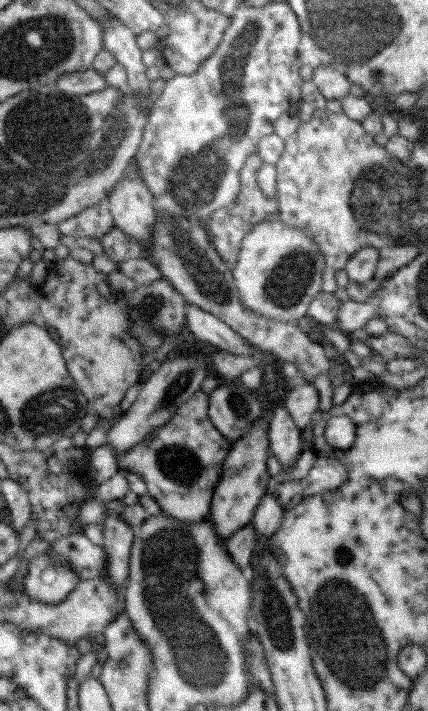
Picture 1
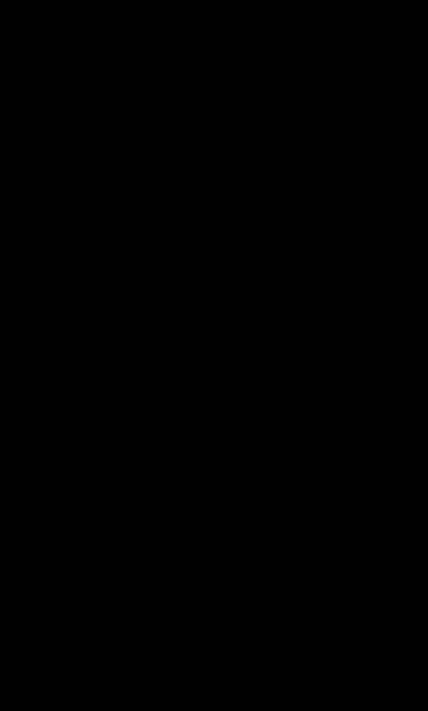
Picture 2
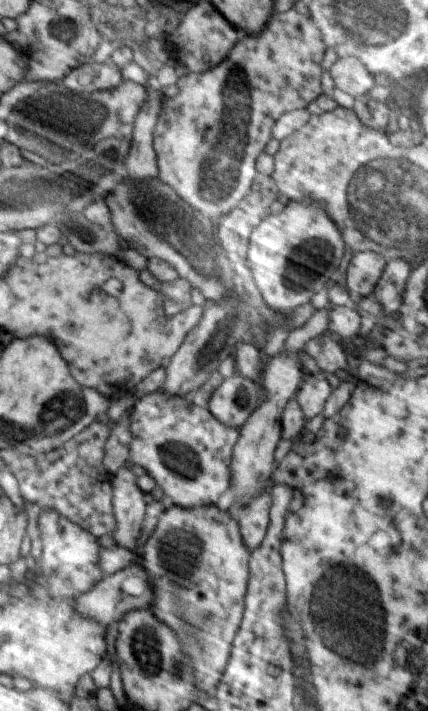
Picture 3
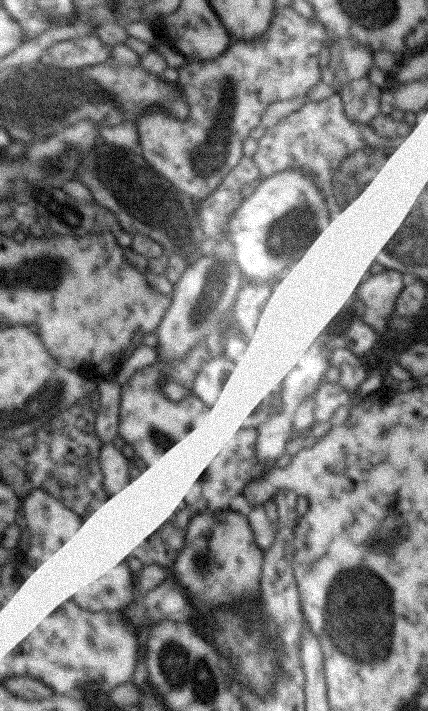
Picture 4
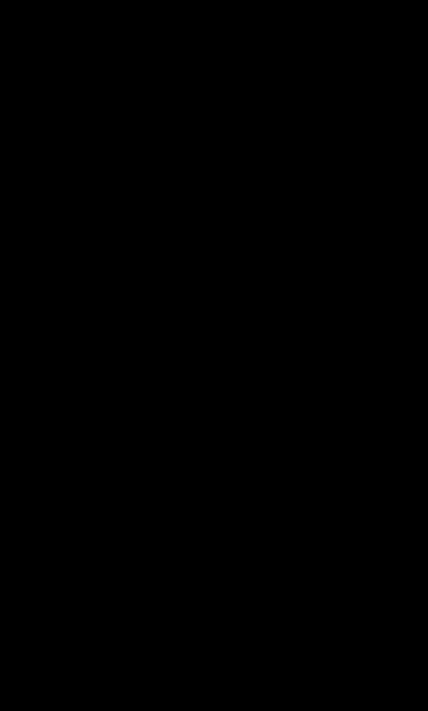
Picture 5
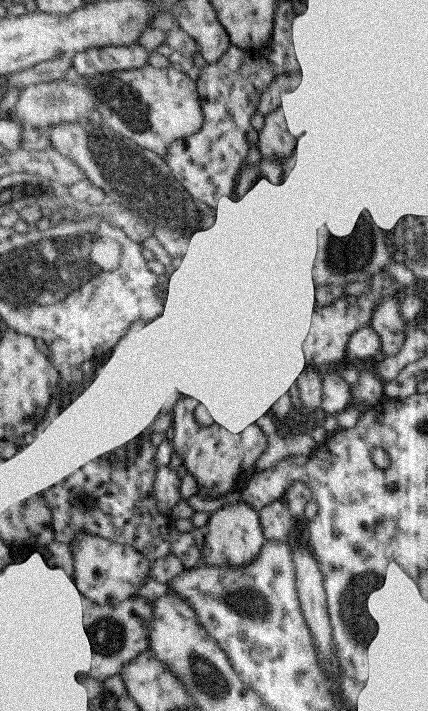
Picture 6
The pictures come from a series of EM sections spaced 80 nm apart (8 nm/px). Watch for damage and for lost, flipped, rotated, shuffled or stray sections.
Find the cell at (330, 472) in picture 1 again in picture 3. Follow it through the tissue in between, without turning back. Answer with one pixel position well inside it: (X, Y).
(255, 696)

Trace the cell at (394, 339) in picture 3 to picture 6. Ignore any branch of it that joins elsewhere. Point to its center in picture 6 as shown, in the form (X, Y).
(405, 385)

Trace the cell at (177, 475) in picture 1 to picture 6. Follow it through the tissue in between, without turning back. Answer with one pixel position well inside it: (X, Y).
(224, 456)

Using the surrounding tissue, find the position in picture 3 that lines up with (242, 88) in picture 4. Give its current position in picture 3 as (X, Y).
(252, 97)

